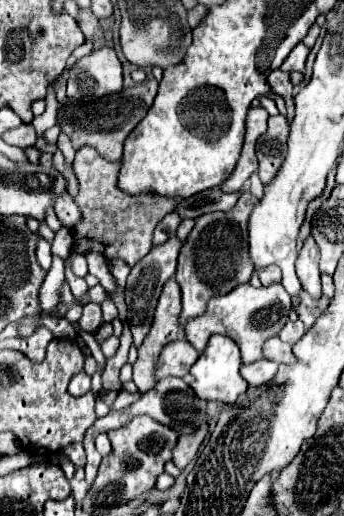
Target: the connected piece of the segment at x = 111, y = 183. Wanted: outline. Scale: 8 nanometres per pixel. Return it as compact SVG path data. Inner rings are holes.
M81 146L75 154L73 166L79 178L79 196L75 202L83 212L83 222L71 230L72 253L85 254L87 250L97 250L104 258L123 258L129 266L135 266L151 250L151 234L157 220L173 212L180 198L167 198L153 192L129 195L129 192L117 188L121 160L107 160L93 146Z

